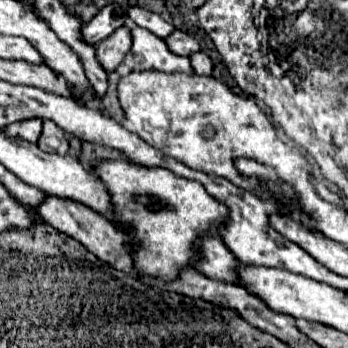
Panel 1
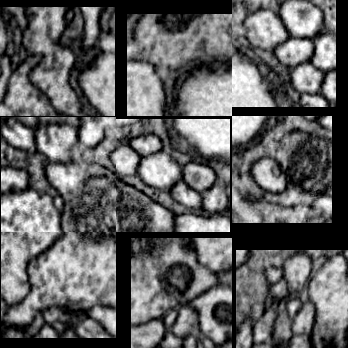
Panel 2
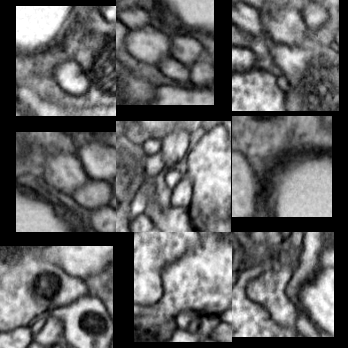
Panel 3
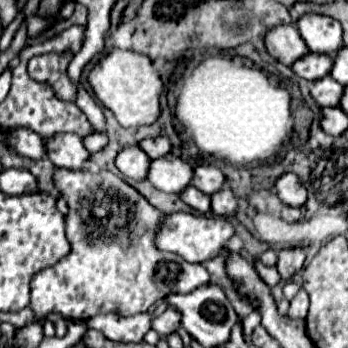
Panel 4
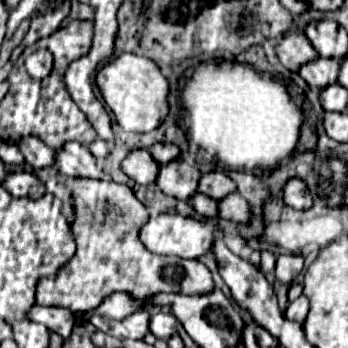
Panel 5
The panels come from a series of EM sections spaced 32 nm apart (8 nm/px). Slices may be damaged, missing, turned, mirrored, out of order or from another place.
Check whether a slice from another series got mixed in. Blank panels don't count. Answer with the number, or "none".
1

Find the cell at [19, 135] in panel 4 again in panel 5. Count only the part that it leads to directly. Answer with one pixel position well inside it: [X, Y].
[35, 152]

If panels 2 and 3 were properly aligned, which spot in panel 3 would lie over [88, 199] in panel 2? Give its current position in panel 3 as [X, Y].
[311, 77]

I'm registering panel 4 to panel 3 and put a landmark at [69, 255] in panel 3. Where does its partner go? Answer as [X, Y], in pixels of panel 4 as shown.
[188, 242]

